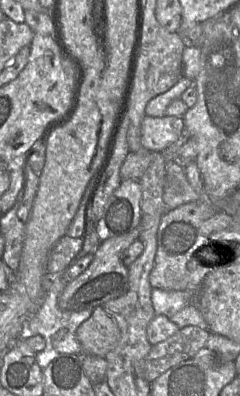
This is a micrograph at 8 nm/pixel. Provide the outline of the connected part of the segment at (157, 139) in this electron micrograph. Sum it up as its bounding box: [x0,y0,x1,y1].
[141,115,184,152]

